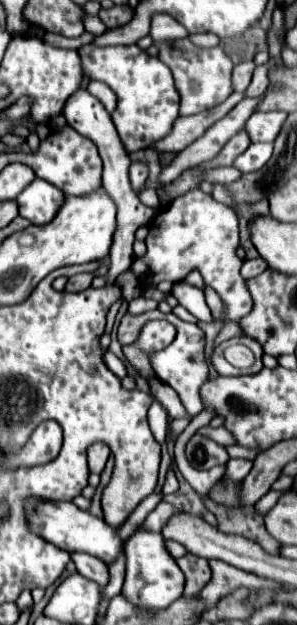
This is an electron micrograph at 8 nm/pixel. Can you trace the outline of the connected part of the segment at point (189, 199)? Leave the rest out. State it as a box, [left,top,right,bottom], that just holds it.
[131,188,253,320]

